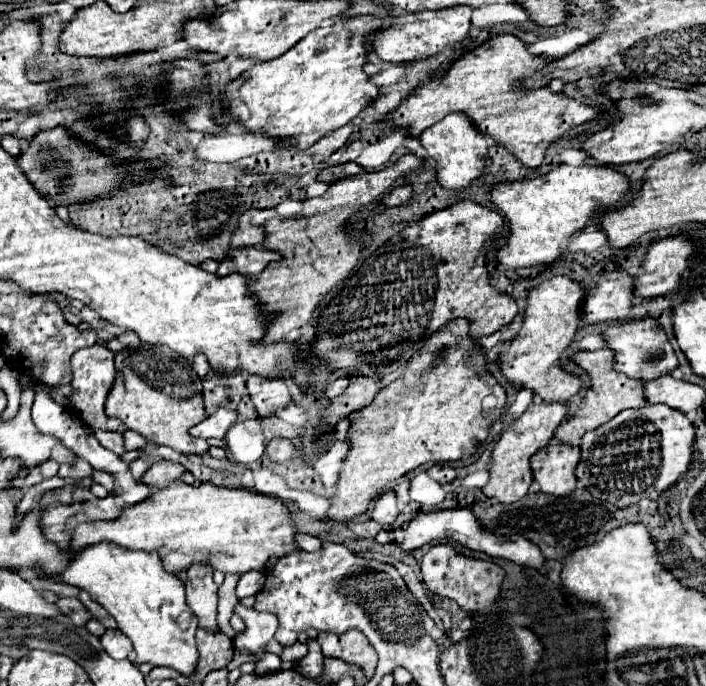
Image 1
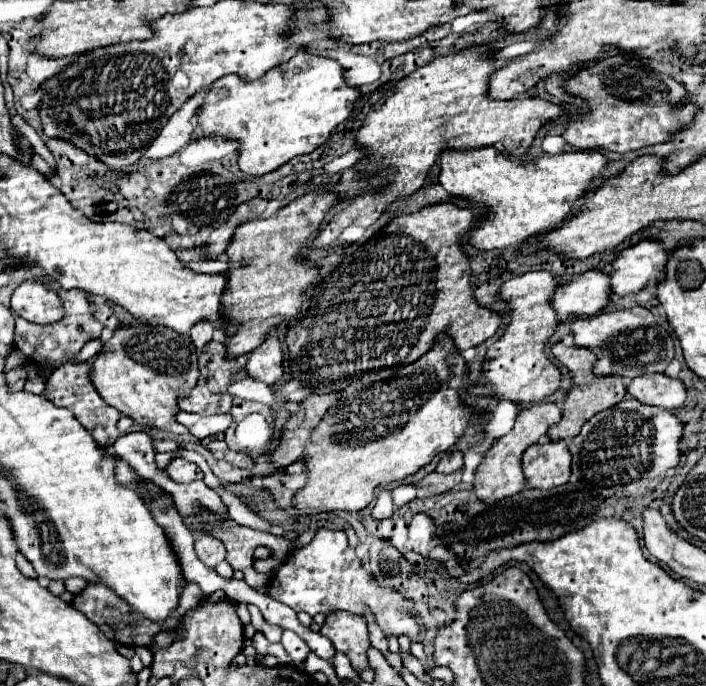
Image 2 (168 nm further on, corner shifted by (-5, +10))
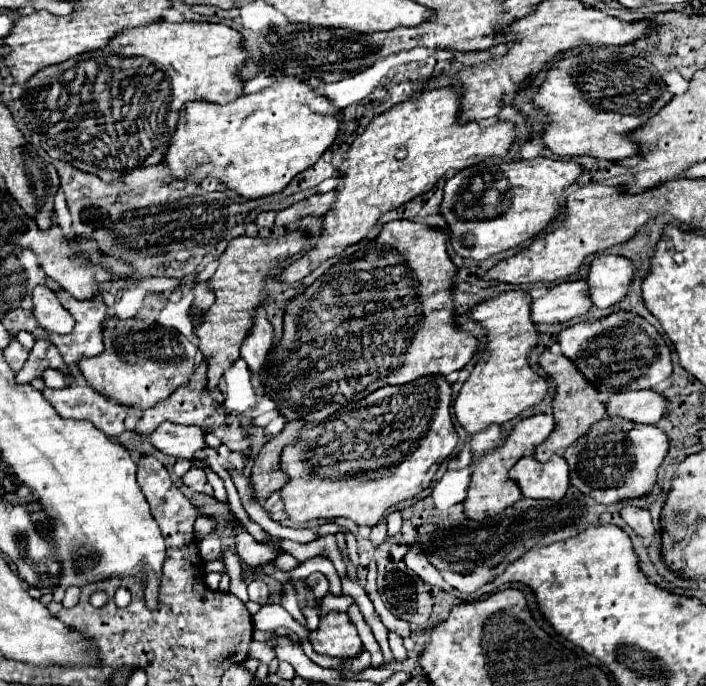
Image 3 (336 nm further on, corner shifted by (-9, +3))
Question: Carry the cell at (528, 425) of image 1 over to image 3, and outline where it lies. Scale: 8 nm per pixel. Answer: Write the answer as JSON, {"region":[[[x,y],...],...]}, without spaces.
{"region":[[[539,413],[539,415],[531,415],[527,419],[521,419],[511,433],[507,435],[507,439],[489,455],[485,455],[471,471],[471,483],[467,489],[467,497],[463,501],[463,511],[469,519],[481,521],[485,517],[497,515],[503,509],[511,507],[515,501],[521,499],[519,487],[515,487],[515,483],[509,479],[509,469],[527,453],[531,453],[551,431],[555,429],[555,421],[551,419],[551,415]]]}

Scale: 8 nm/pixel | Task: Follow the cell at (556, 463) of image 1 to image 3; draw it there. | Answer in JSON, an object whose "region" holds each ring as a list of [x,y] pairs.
{"region":[[[561,455],[551,457],[547,463],[535,461],[535,457],[523,457],[509,471],[509,477],[519,485],[523,497],[529,499],[563,499],[563,495],[569,489],[569,469],[567,469],[567,461],[563,461]]]}

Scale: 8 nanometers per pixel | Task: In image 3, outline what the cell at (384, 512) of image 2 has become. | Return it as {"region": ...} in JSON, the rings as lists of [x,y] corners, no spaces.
{"region":[[[379,523],[379,525],[371,527],[369,539],[371,539],[373,545],[381,545],[381,543],[385,541],[385,537],[387,537],[387,525],[385,525],[385,523]]]}

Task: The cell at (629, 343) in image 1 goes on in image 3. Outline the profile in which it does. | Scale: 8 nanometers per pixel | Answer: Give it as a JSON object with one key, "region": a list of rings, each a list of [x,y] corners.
{"region":[[[615,311],[595,321],[581,321],[557,335],[561,353],[599,389],[599,393],[651,389],[665,381],[671,371],[671,351],[657,329],[629,311]]]}

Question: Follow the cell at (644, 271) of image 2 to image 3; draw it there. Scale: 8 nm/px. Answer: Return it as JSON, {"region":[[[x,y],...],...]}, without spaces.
{"region":[[[599,255],[591,261],[587,273],[589,297],[595,307],[607,309],[619,303],[633,281],[635,267],[629,259],[619,255]]]}

